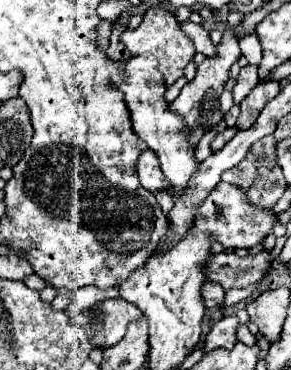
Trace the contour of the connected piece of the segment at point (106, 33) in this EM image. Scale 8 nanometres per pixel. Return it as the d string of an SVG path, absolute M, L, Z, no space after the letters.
M100 22L98 26L96 26L96 32L98 32L98 44L100 44L100 48L106 48L108 46L108 42L110 42L110 22Z

